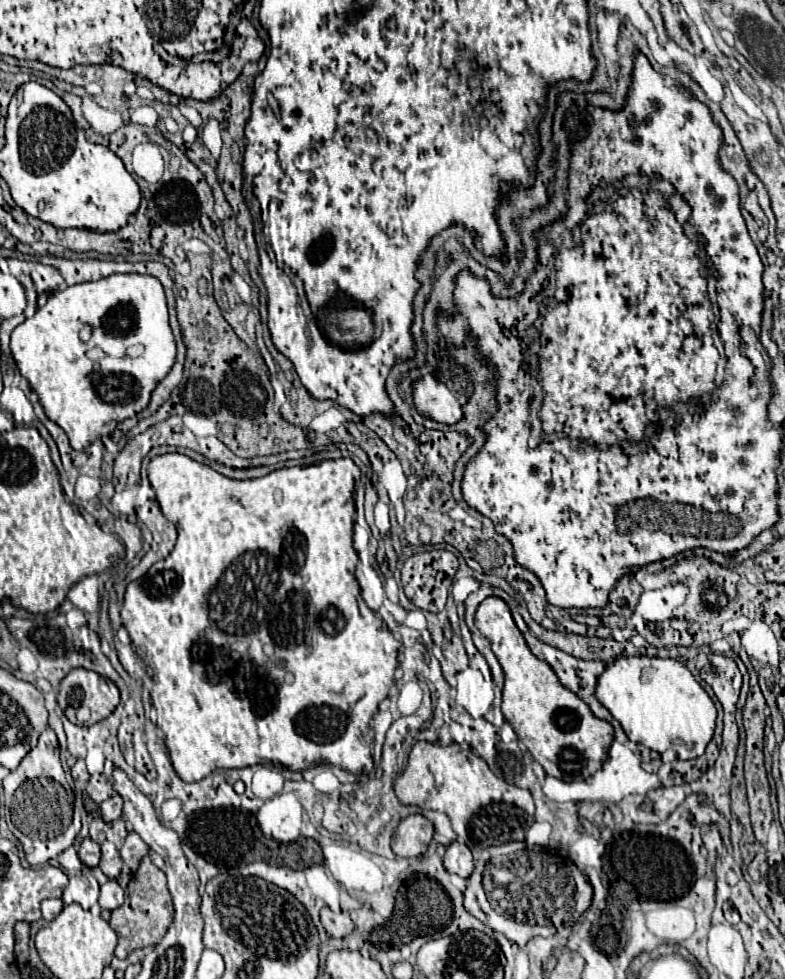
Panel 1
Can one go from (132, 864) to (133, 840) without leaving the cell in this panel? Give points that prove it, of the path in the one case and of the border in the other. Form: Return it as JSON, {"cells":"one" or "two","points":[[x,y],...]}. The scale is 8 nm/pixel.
{"cells":"one","points":[[135,858]]}

